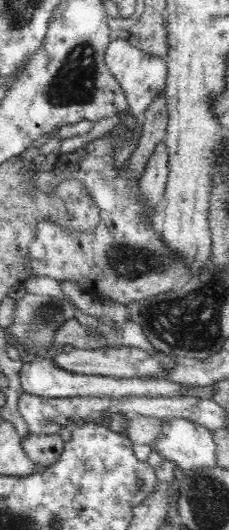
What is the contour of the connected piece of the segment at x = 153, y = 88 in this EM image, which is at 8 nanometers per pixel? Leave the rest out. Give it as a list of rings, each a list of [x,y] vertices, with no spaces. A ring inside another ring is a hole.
[[[117,39],[111,42],[105,50],[105,63],[111,69],[113,78],[119,85],[121,91],[125,91],[129,111],[134,118],[141,118],[144,112],[150,107],[161,91],[165,91],[166,80],[168,77],[168,66],[163,58],[147,54],[139,50],[137,46],[129,41]]]

